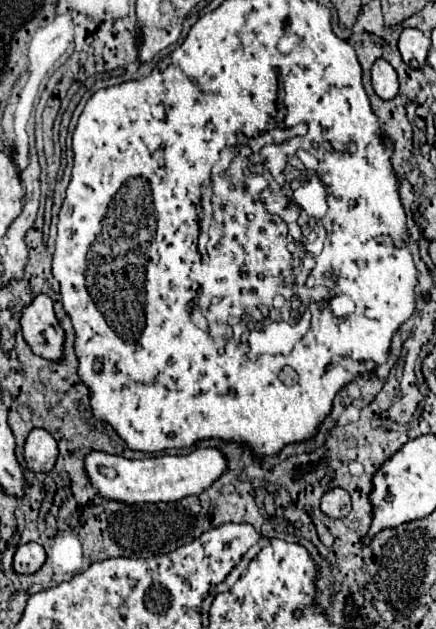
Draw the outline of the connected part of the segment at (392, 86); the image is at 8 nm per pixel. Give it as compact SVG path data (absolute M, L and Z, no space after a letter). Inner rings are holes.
M378 59L372 65L372 85L380 99L394 99L398 93L398 77L392 65L384 59Z

